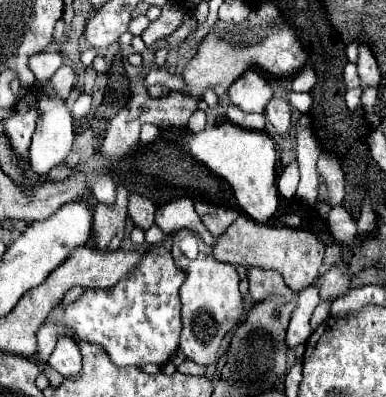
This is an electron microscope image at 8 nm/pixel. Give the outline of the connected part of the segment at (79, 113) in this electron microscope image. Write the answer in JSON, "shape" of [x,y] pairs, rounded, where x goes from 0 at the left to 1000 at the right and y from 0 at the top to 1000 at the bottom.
{"shape":[[[210,234],[210,239],[199,244],[199,254],[189,259],[189,300],[205,305],[205,300],[215,300],[220,290],[231,290],[231,280],[236,280],[236,239]]]}

